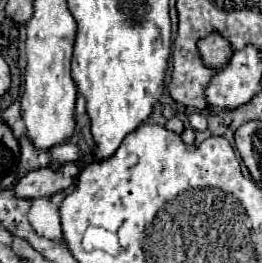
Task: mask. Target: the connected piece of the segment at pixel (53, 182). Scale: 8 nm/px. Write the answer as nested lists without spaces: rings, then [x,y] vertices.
[[[66,163],[66,167],[60,169],[42,169],[42,171],[32,171],[30,175],[22,177],[20,183],[16,185],[18,195],[26,195],[30,199],[40,199],[40,197],[52,197],[56,191],[66,189],[74,177],[82,171],[84,165],[78,163]]]

